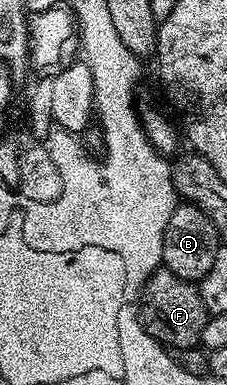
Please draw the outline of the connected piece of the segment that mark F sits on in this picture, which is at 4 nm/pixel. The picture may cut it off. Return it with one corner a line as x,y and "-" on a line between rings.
158,268
153,275
146,280
145,287
139,295
139,317
141,327
162,346
170,351
201,346
203,328
208,324
211,317
205,309
201,299
201,291
196,285
171,271

